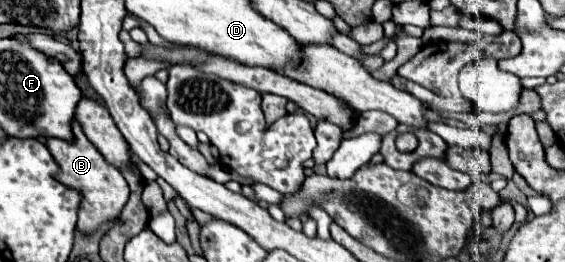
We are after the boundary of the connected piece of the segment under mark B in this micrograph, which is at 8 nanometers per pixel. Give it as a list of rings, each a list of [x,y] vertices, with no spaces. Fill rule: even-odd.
[[[72,120],[72,132],[74,132],[74,142],[48,138],[46,148],[50,150],[52,158],[60,166],[56,180],[60,180],[64,186],[82,194],[82,202],[80,202],[80,210],[78,210],[78,228],[88,234],[104,224],[116,222],[124,204],[128,202],[130,190],[128,190],[128,184],[126,184],[124,176],[120,174],[120,170],[104,160],[104,156],[96,150],[96,146],[84,136],[84,132],[76,120]]]

